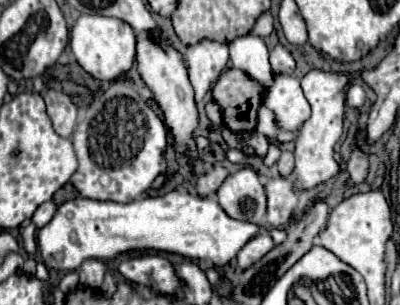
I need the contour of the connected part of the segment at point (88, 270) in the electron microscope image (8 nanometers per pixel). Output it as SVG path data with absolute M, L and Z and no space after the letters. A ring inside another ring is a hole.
M88 259L86 263L82 263L78 275L80 275L80 283L86 283L90 287L100 287L102 285L102 279L104 279L104 271L106 271L106 265L102 261L96 261L96 259Z

